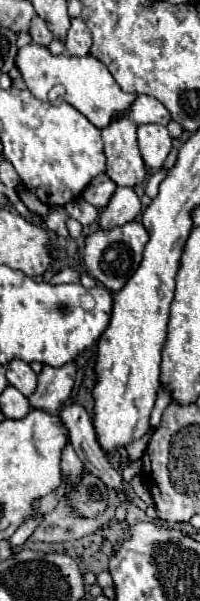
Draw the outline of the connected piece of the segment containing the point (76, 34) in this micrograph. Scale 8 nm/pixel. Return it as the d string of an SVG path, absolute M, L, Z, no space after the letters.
M72 18L72 26L66 38L66 50L70 56L86 56L92 46L92 34L82 18Z

